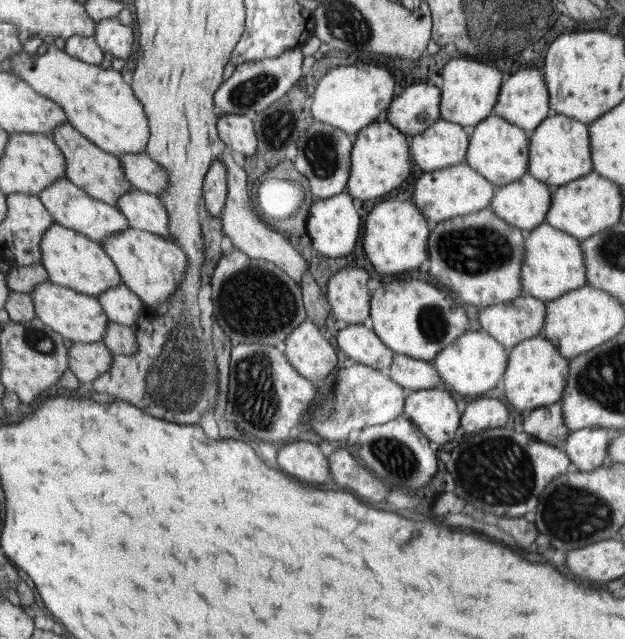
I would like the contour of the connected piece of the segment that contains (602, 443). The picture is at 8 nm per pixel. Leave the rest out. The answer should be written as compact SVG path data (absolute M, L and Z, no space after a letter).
M601 427L583 428L571 432L563 446L567 456L574 461L579 471L587 472L599 468L607 456L609 429Z

